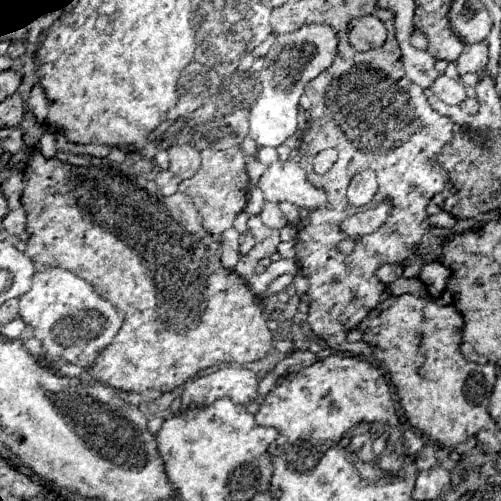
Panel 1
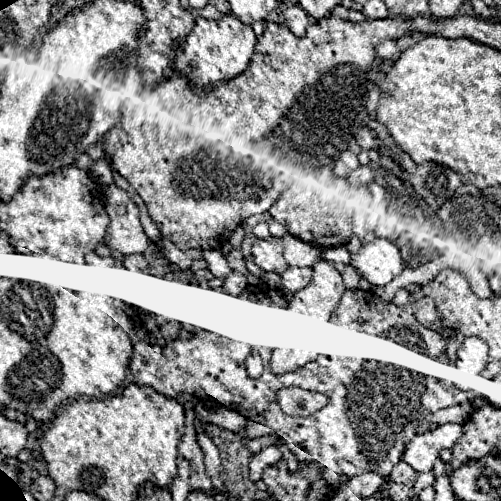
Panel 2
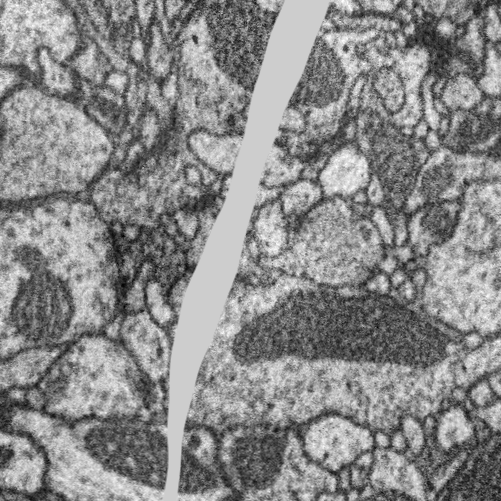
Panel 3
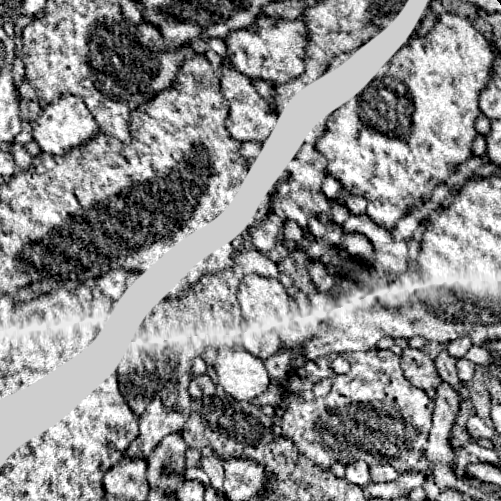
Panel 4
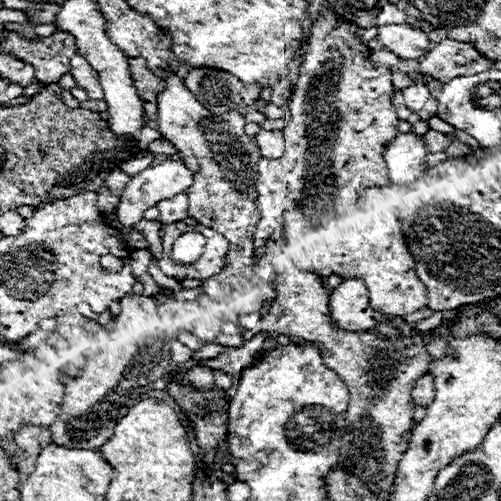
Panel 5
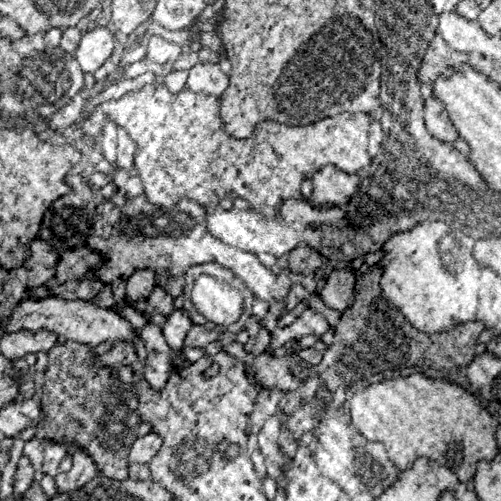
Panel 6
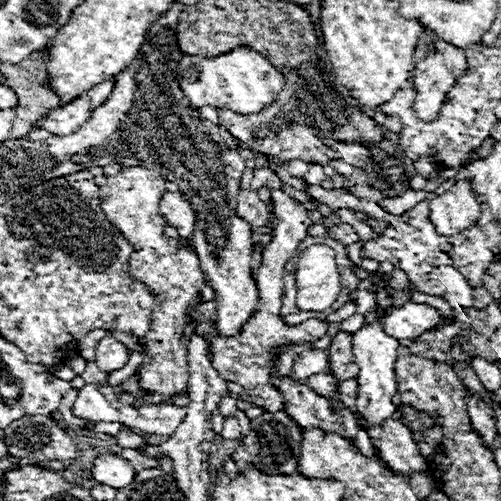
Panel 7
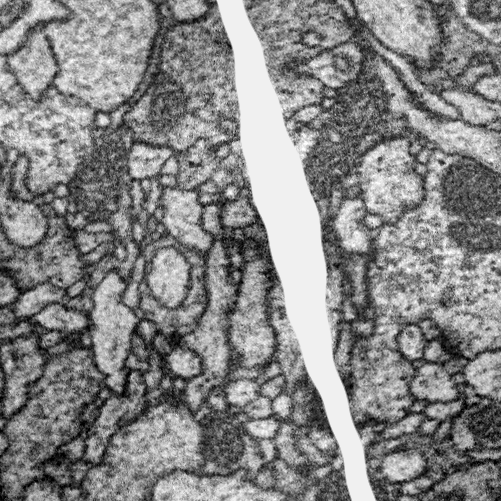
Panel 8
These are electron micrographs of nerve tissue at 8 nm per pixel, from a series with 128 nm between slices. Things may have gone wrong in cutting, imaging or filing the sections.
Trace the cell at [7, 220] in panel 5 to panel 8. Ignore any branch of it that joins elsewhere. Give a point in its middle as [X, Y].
[30, 301]

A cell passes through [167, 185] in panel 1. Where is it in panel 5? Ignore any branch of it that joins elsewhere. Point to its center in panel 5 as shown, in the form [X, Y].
[272, 143]

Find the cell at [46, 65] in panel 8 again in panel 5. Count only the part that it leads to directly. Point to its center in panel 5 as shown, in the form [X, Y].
[90, 405]

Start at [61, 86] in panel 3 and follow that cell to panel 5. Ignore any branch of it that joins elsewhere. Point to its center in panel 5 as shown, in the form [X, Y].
[68, 480]

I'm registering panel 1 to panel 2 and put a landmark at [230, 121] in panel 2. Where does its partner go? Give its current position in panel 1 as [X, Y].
[122, 289]

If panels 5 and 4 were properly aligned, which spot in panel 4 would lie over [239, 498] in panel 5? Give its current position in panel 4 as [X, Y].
[483, 126]

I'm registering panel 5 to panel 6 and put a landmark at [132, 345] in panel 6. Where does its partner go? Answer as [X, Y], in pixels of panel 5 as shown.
[116, 182]

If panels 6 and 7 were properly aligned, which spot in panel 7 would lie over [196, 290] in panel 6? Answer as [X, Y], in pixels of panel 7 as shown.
[310, 302]

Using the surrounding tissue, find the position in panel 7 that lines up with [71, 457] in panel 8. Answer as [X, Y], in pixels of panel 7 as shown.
[433, 465]

